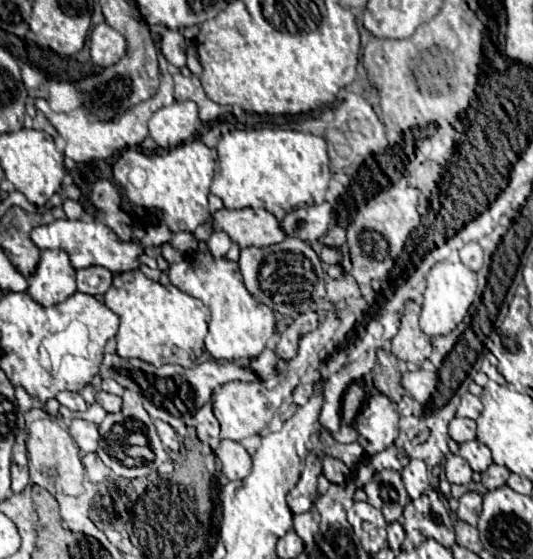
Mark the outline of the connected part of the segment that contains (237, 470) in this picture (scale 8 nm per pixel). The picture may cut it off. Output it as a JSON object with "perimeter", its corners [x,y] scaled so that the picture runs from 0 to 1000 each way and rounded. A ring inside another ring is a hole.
{"perimeter":[[[413,789],[405,800],[405,814],[417,828],[417,846],[432,857],[458,857],[473,843],[473,825],[465,807],[443,789]]]}

